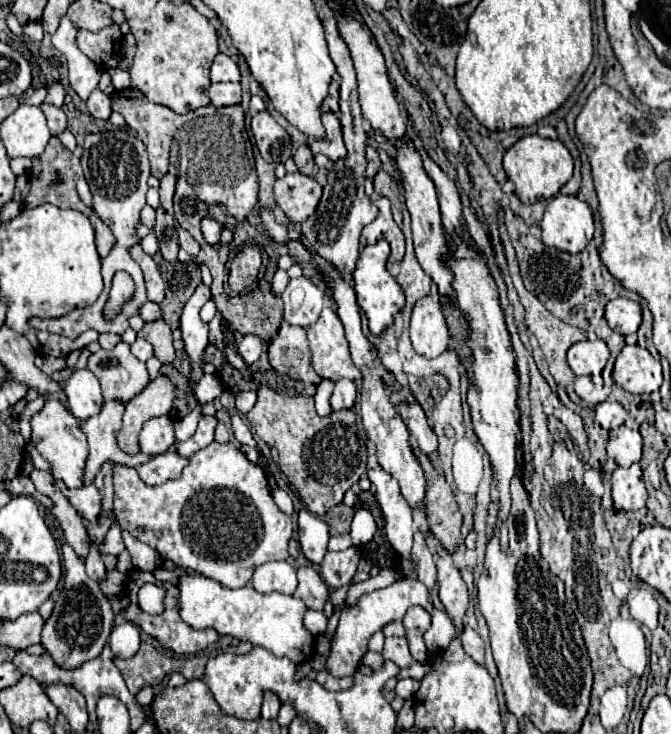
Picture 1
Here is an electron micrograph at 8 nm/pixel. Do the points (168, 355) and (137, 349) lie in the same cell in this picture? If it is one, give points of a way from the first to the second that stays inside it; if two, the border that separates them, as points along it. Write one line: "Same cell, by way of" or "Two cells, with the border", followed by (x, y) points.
Two cells, with the border (136, 338), (141, 338), (145, 339), (145, 341), (149, 341), (149, 343), (151, 343), (151, 345), (153, 346), (154, 356)

